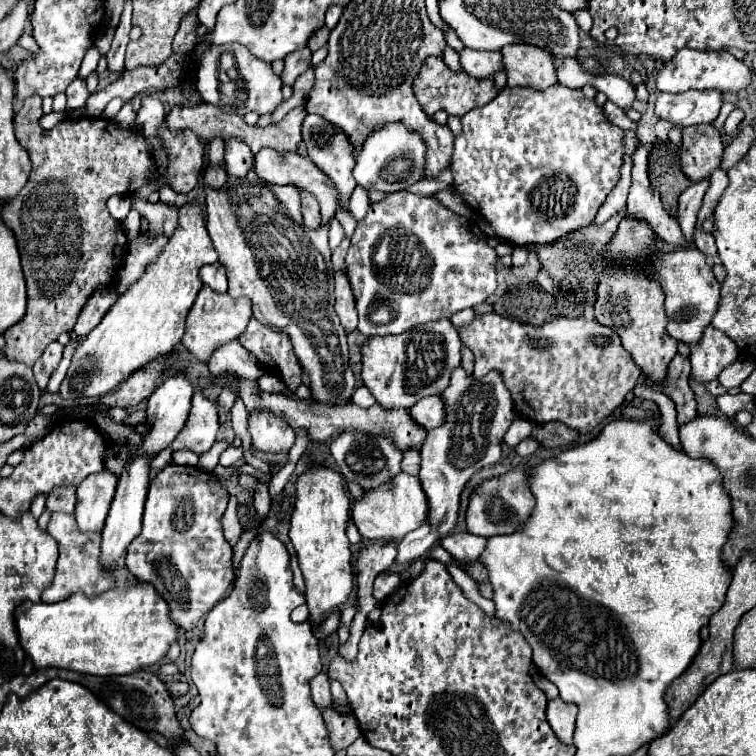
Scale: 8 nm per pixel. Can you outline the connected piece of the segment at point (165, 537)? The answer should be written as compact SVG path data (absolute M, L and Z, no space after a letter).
M171 464L151 480L145 502L145 514L143 514L143 530L127 546L127 558L125 558L127 570L139 582L153 584L159 596L167 602L171 620L179 626L181 632L193 630L197 622L209 614L211 606L215 606L225 596L225 592L235 580L233 548L225 540L221 528L221 518L227 510L227 502L229 502L229 492L215 474L203 472L199 468Z

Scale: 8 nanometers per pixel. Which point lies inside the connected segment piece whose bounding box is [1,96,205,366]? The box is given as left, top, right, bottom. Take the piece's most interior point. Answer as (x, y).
(69, 244)

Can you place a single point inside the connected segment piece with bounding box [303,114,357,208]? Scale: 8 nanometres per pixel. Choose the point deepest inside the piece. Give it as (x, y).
(328, 148)

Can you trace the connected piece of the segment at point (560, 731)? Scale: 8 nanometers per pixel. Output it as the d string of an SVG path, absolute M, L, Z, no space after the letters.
M561 698L547 702L547 722L553 728L555 736L565 744L573 744L575 714L577 714L575 704L567 704Z

